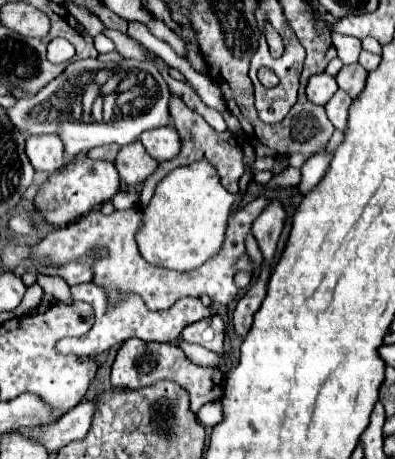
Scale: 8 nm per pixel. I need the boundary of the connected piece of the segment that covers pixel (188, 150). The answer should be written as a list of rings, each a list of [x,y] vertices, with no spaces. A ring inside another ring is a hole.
[[[171,96],[171,100],[169,100],[171,104],[171,118],[173,118],[173,124],[175,124],[175,128],[177,128],[177,132],[179,132],[179,136],[181,136],[181,152],[179,152],[179,156],[177,158],[173,158],[173,160],[169,160],[169,162],[161,162],[159,166],[157,166],[157,172],[153,172],[153,176],[149,176],[149,180],[145,180],[145,186],[143,186],[143,190],[141,190],[141,208],[145,208],[145,204],[149,204],[149,200],[151,200],[151,196],[153,196],[153,190],[155,190],[155,186],[171,172],[171,170],[175,170],[175,168],[179,168],[179,166],[187,166],[187,164],[191,164],[191,162],[195,162],[195,160],[201,160],[201,158],[207,158],[215,168],[227,168],[227,170],[233,170],[233,168],[245,168],[243,166],[243,152],[241,152],[241,148],[239,148],[239,144],[235,142],[235,138],[231,136],[231,134],[219,134],[219,132],[215,132],[197,112],[193,112],[191,108],[187,108],[185,106],[185,102],[179,98],[179,96]]]

